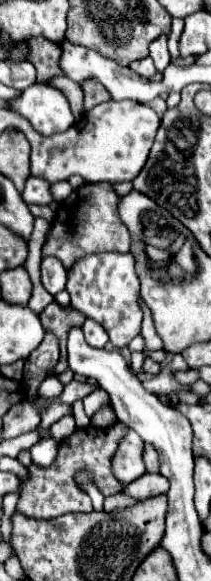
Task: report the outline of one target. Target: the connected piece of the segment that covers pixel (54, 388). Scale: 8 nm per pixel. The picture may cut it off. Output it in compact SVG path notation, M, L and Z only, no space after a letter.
M49 377L47 381L41 383L39 395L43 395L43 397L55 397L55 395L59 395L61 389L63 389L63 383L57 377Z

